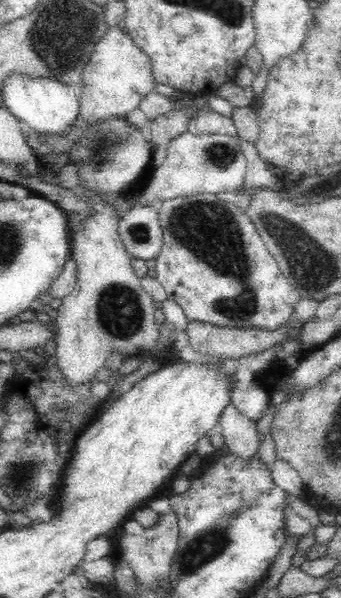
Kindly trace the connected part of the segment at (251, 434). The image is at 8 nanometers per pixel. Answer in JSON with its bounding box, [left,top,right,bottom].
[219,403,262,459]

